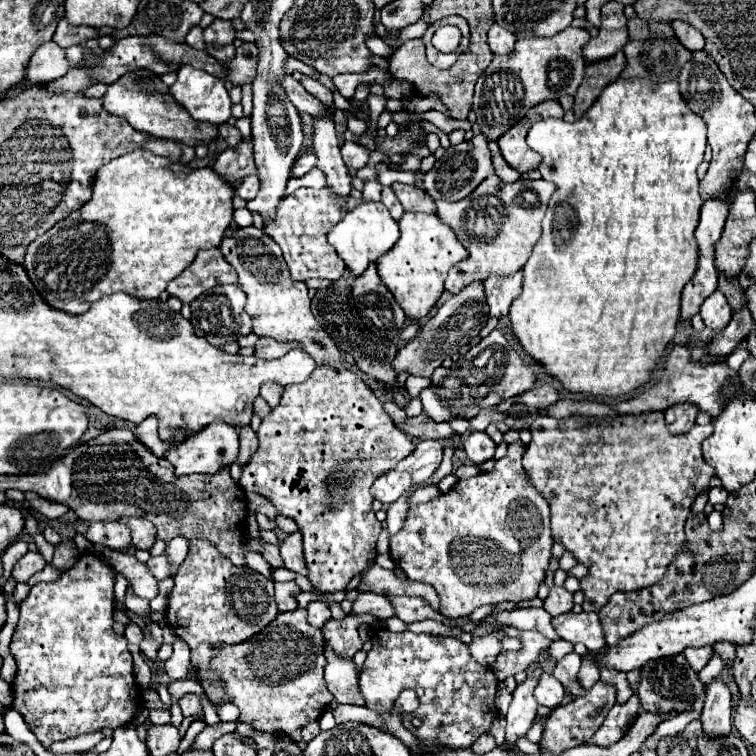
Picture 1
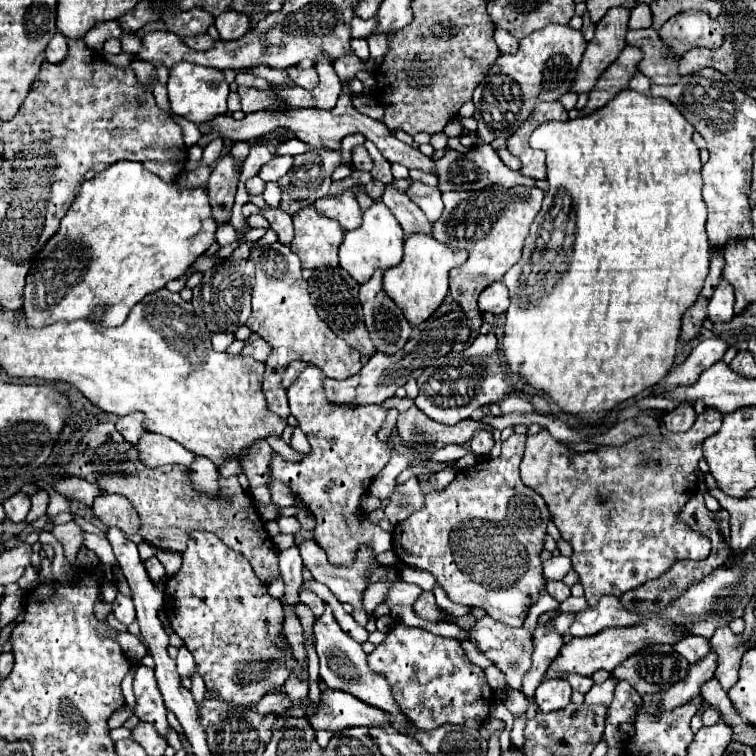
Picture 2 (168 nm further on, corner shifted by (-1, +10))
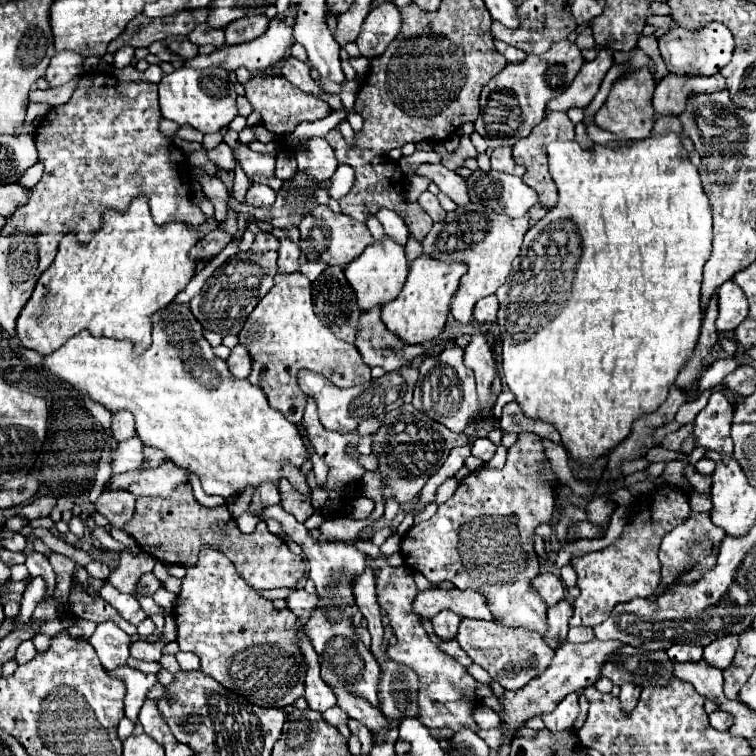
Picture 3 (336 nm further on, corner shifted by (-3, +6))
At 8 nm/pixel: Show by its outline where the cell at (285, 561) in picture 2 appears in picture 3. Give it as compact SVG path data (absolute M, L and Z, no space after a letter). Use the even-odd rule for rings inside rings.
M302 630L302 638L300 638L300 650L308 662L308 674L306 674L306 702L312 710L328 710L330 706L336 704L336 696L332 694L330 686L326 682L322 682L320 676L320 664L318 664L318 656L310 644L310 638L306 636L306 632Z

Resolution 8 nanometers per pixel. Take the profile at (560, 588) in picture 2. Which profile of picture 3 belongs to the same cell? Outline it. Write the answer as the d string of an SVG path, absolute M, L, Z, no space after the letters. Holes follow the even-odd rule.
M552 572L538 574L538 576L534 578L534 588L538 590L538 594L542 596L542 600L544 600L548 606L560 602L560 600L564 598L564 590L566 590L564 584L562 584L562 580L560 580L556 574L552 574Z

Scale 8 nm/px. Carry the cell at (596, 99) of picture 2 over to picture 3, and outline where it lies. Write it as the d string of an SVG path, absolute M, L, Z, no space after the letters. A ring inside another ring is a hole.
M640 68L636 72L626 74L624 78L616 80L612 84L612 90L610 90L604 106L596 114L596 126L600 126L602 130L608 130L608 132L614 132L622 140L630 140L630 142L648 138L650 130L656 122L656 114L652 108L654 88L656 88L656 82L654 82L652 74L648 72L648 68Z

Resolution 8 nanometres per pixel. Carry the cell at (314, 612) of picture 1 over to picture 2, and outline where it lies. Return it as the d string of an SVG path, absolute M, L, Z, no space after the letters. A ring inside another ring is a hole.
M300 590L300 602L308 604L316 618L320 616L320 610L324 610L324 606L326 606L324 600L320 600L320 598L318 598L314 592L310 592L310 590Z

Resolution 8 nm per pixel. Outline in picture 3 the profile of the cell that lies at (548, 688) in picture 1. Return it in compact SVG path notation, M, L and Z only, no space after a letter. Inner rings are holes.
M572 692L568 694L554 712L550 714L542 714L542 720L546 724L546 728L550 728L550 732L562 732L574 726L574 720L580 714L580 706L578 706L578 694Z

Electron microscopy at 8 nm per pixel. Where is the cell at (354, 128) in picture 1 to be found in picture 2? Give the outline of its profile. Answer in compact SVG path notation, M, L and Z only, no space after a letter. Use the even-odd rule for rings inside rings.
M360 133L347 135L343 138L341 152L344 162L349 163L350 166L352 165L352 149L356 145L363 144L365 140L365 137Z

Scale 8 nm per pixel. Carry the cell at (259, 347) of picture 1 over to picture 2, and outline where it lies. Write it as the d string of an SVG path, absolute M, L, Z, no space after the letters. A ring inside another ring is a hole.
M252 334L246 340L246 346L242 350L242 356L252 356L254 360L264 362L270 352L272 352L272 346L268 346L268 342L264 342L264 338L260 338L258 334Z

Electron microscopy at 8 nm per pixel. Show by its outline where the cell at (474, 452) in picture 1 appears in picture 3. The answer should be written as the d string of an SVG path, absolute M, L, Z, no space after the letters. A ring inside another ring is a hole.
M476 438L472 442L472 456L480 458L482 462L488 462L496 452L496 446L488 438Z

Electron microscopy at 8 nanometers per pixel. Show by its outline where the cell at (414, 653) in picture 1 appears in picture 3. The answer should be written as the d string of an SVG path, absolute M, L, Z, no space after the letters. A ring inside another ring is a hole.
M394 533L380 547L381 556L374 560L374 566L378 566L378 578L376 578L376 590L378 590L378 604L386 610L390 618L390 626L394 628L394 636L398 638L396 646L388 648L388 656L394 658L400 664L406 664L414 668L414 672L420 678L420 692L418 692L418 706L420 706L420 722L430 728L448 728L448 730L478 730L478 724L472 718L472 708L476 704L474 686L476 680L466 672L462 664L458 664L454 658L444 654L434 642L430 642L428 634L424 632L422 624L418 622L418 614L414 614L414 594L418 594L418 588L412 578L412 570L408 566L390 566L385 558L390 555L390 549L400 548L401 537Z

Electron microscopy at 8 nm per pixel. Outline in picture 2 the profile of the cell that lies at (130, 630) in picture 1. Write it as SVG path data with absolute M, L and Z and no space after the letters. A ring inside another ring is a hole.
M118 594L116 596L116 600L114 600L114 608L112 608L112 612L114 612L114 616L116 616L116 620L118 622L122 622L122 624L132 624L134 620L136 620L136 612L134 612L134 602L132 602L132 598L128 598L128 596L122 596L122 594Z

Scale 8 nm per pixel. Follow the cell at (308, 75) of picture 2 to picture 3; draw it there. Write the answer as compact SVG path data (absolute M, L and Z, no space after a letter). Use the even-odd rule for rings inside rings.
M288 56L288 58L282 60L280 74L286 80L290 80L296 88L304 90L310 96L320 96L322 94L322 88L318 86L318 82L310 78L310 68L304 62L300 62L298 58L294 58L294 56Z

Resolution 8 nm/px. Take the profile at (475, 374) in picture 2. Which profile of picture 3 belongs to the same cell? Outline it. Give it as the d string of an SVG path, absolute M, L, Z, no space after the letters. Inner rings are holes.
M456 344L446 346L442 352L438 352L434 358L426 358L420 368L420 376L414 388L414 400L412 406L426 416L434 418L436 422L442 422L446 428L454 432L464 432L468 426L468 418L478 412L478 394L476 394L476 382L474 372L464 366L464 350Z

